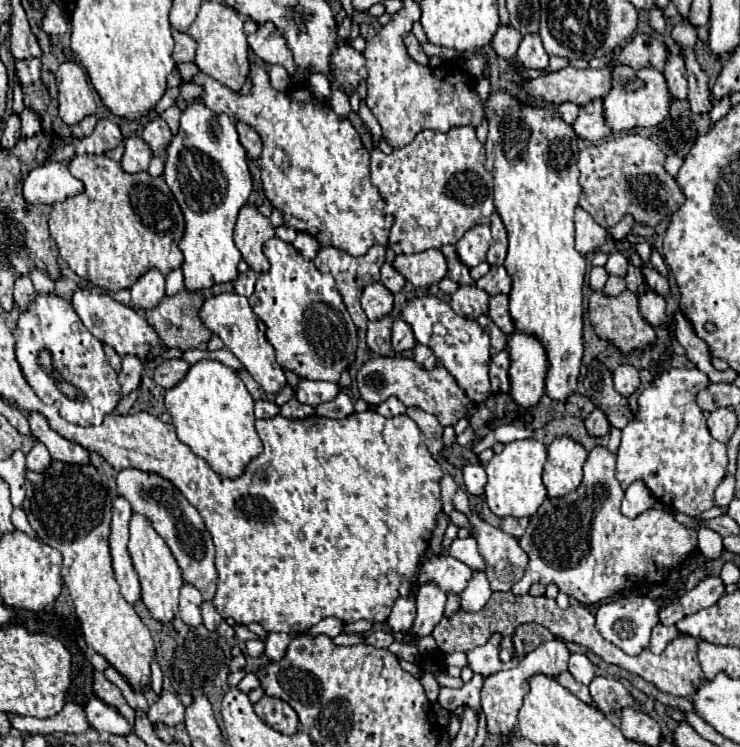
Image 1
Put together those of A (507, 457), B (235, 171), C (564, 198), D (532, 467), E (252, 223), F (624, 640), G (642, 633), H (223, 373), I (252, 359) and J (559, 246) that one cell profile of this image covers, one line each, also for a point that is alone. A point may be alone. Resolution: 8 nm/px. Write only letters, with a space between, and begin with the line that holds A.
A D
B
C J
E
F G
H
I

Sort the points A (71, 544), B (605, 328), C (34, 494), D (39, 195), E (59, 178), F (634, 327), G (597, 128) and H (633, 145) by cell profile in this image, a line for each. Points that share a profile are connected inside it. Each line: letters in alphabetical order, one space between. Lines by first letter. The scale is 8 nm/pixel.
A C
B F
D E
G
H

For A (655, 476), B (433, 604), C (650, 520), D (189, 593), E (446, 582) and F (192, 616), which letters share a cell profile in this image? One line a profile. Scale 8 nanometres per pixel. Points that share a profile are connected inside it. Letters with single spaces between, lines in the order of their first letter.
A
B
C
D F
E

